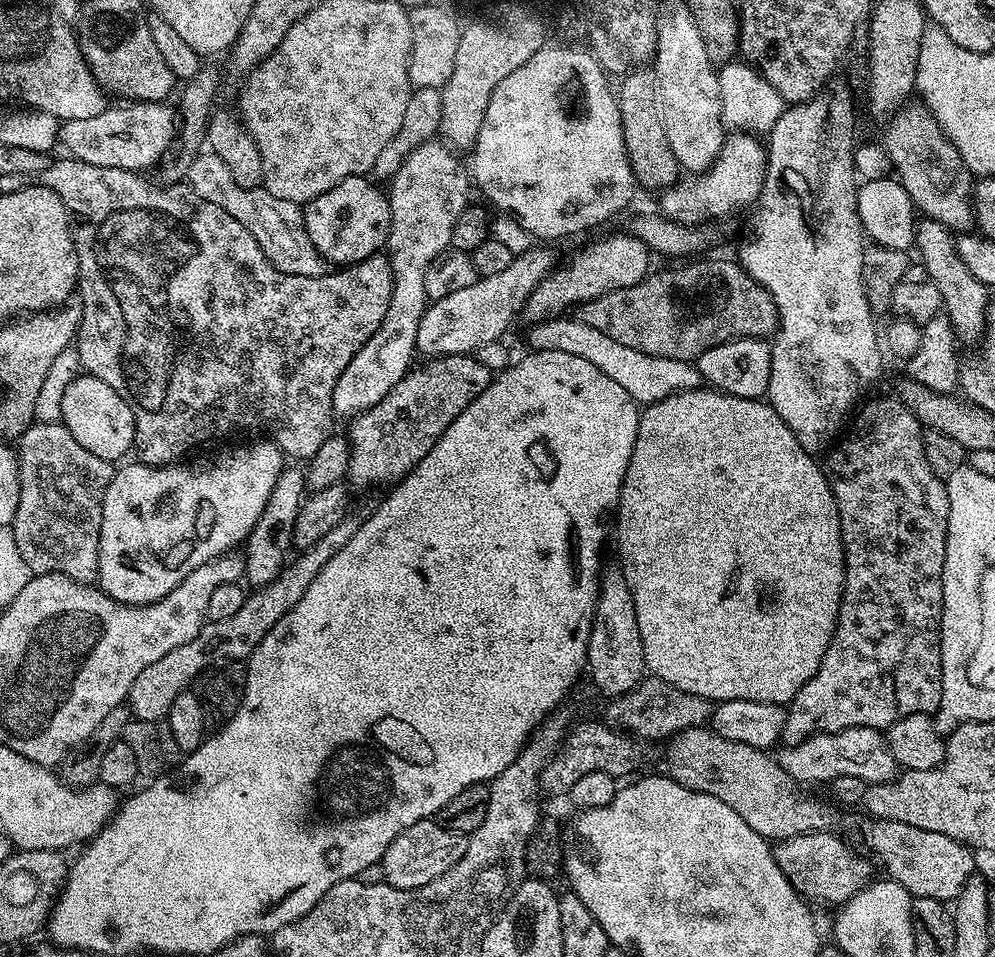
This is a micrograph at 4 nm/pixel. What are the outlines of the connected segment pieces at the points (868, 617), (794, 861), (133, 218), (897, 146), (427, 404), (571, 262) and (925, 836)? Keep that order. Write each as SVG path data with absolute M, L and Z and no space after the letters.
M899 399L892 400L872 400L860 413L855 413L854 419L851 421L852 429L848 433L839 437L838 443L827 453L828 464L826 460L826 475L828 477L828 485L832 487L832 493L836 499L838 506L838 514L840 515L840 529L842 530L842 542L844 543L844 593L840 599L840 613L836 619L836 635L833 636L830 646L826 650L826 654L822 658L822 662L818 666L818 670L810 678L810 682L806 682L806 686L802 686L802 690L798 690L798 694L793 698L791 704L787 705L786 715L784 718L784 735L782 737L785 745L797 744L806 739L807 736L814 736L817 732L841 732L847 728L874 728L877 730L887 730L891 728L894 722L898 722L902 718L906 718L910 714L935 714L938 706L942 702L942 658L940 657L940 623L942 622L942 574L944 573L944 563L946 562L946 538L948 537L948 515L950 514L950 502L948 501L948 485L941 477L934 474L934 470L930 470L930 462L926 462L926 450L924 449L924 428L920 420L909 408L901 404Z
M835 831L807 832L804 836L791 836L789 840L781 840L775 845L776 861L782 874L786 874L786 878L792 883L794 890L809 902L821 900L824 904L843 905L844 901L862 891L864 885L873 879L873 861L867 855L859 856L842 837L836 835Z
M63 158L64 160L53 159L49 163L46 170L42 170L38 177L38 183L46 186L50 190L54 190L58 194L58 198L62 198L62 202L66 206L69 217L74 221L74 239L76 242L76 253L78 254L78 262L80 263L80 278L78 281L78 297L84 303L80 311L80 326L78 339L75 341L74 347L76 353L80 355L80 367L87 375L94 378L102 378L102 382L106 382L106 386L111 386L115 392L124 399L130 406L130 410L134 414L134 422L136 423L136 443L135 447L140 448L139 463L151 464L153 466L163 466L165 464L177 463L195 444L200 444L204 440L204 432L208 436L216 436L219 432L228 432L232 427L241 428L244 432L260 432L261 437L267 438L272 443L280 447L285 457L294 459L296 462L307 462L312 459L314 454L318 454L318 446L322 446L322 442L326 442L330 435L328 423L334 420L332 410L332 391L338 382L338 378L342 374L342 370L346 370L346 366L350 366L350 358L354 358L354 354L358 354L358 350L362 350L362 346L372 335L378 330L378 326L382 322L382 318L386 314L386 310L390 306L390 298L392 297L392 264L388 261L387 255L377 254L367 256L364 260L360 260L356 264L350 264L341 267L339 270L329 271L323 276L299 276L298 274L286 274L282 270L278 270L268 261L266 254L262 254L262 250L258 246L258 242L254 242L254 234L250 234L250 230L246 230L246 226L242 226L242 222L234 222L234 218L230 218L230 214L226 214L226 210L222 210L222 206L214 206L214 202L206 202L206 198L198 198L198 194L189 188L187 183L174 183L165 186L163 183L155 182L151 184L147 180L147 175L131 172L130 170L118 170L117 168L103 168L102 166L92 166L81 160L71 158Z
M905 103L894 113L884 132L882 147L888 154L895 179L899 180L906 194L910 194L915 211L921 217L938 222L953 233L967 233L974 224L973 173L969 172L958 150L948 141L923 103L912 103Z
M472 354L438 356L424 362L421 368L413 367L394 386L394 390L390 390L390 394L382 398L382 402L370 406L370 410L351 417L349 424L352 425L349 426L348 432L346 431L347 483L355 489L354 487L372 488L380 483L391 485L393 482L403 480L413 466L422 462L422 458L426 458L426 454L438 442L446 426L450 426L450 422L454 422L454 418L458 418L458 414L462 414L462 410L466 410L466 406L470 406L470 402L474 402L474 398L478 398L478 394L482 394L482 390L486 390L493 379L493 373Z
M621 230L617 236L604 236L601 240L586 245L581 252L574 253L565 262L564 268L557 267L549 272L548 277L532 291L525 302L522 316L525 316L528 322L555 320L587 300L634 286L649 275L648 256L650 257L650 249L627 231Z
M897 820L871 821L872 825L864 832L864 844L869 848L871 859L877 865L884 867L883 875L889 880L898 882L914 898L934 898L941 902L955 901L962 886L966 886L968 877L973 875L972 856L973 849L967 844L959 844L954 838L946 838L946 834L934 834L934 830L922 830L918 826L906 826L906 822Z

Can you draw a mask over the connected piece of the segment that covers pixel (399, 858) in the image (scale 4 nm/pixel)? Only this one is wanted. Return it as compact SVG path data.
M435 819L420 820L414 826L402 830L402 834L390 842L382 861L384 880L395 888L426 886L426 882L434 882L434 878L450 870L450 866L454 866L454 862L466 854L467 845L468 836L465 833L450 830Z

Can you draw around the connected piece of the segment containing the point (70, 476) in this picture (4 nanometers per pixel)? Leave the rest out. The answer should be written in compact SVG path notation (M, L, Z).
M33 422L18 438L20 461L20 501L10 525L14 542L18 542L18 554L26 562L29 573L45 576L53 572L62 574L80 584L92 584L99 577L100 531L102 530L102 502L106 498L106 486L110 486L114 471L113 461L90 454L70 434L63 423L42 424Z

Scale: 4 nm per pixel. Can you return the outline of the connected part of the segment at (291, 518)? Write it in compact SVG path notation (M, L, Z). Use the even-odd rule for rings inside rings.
M285 466L280 471L280 477L278 482L274 482L274 490L270 490L270 498L266 502L266 510L262 510L262 518L258 518L258 522L254 526L254 530L248 535L245 552L245 564L244 564L244 580L253 589L265 588L270 582L274 582L274 578L278 578L281 568L285 567L286 559L284 555L287 554L288 548L293 547L292 531L296 525L296 519L300 513L300 506L306 499L306 472L303 467L300 466Z

